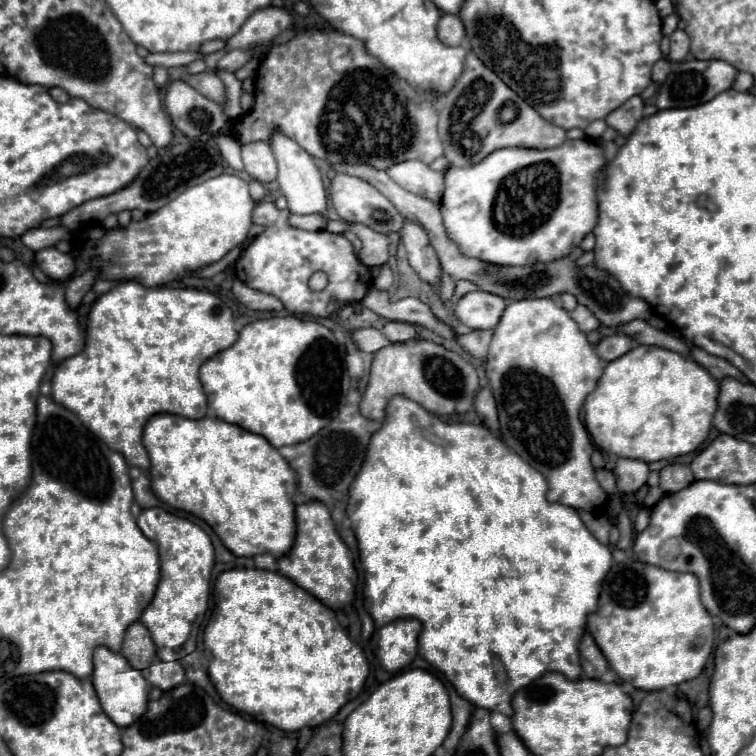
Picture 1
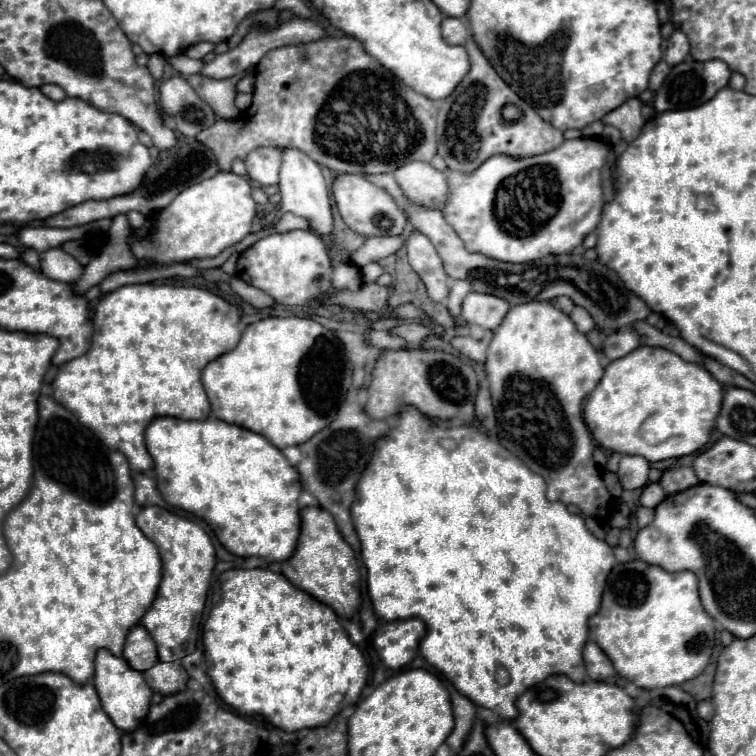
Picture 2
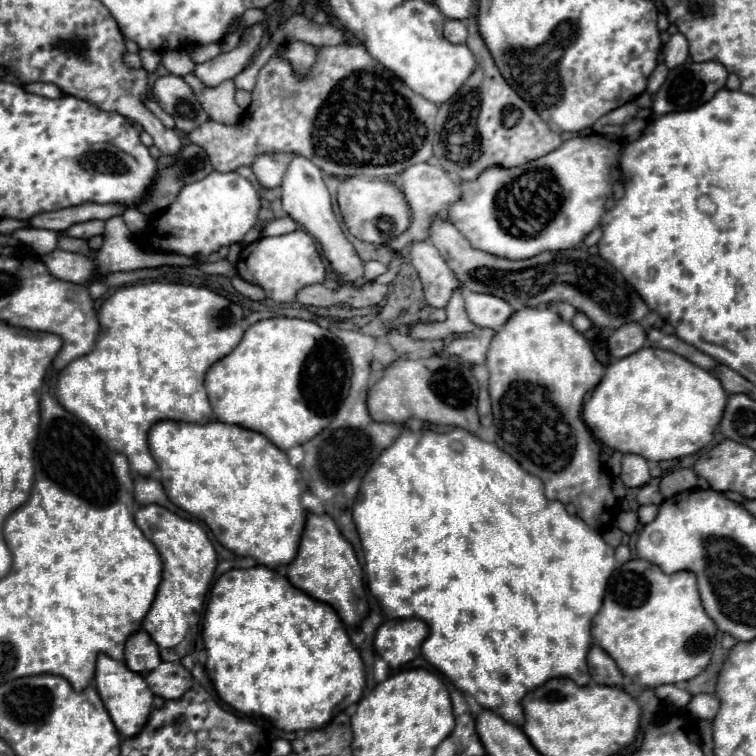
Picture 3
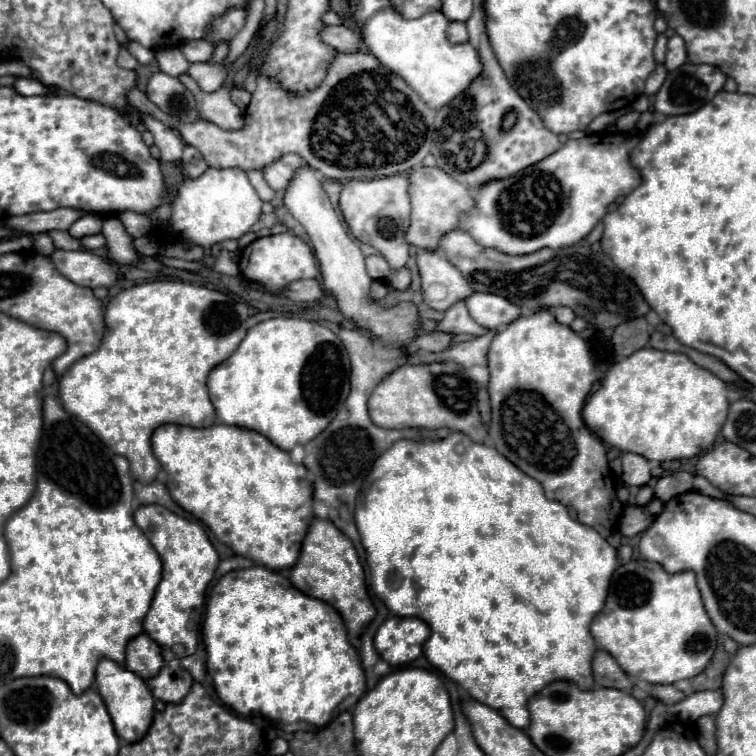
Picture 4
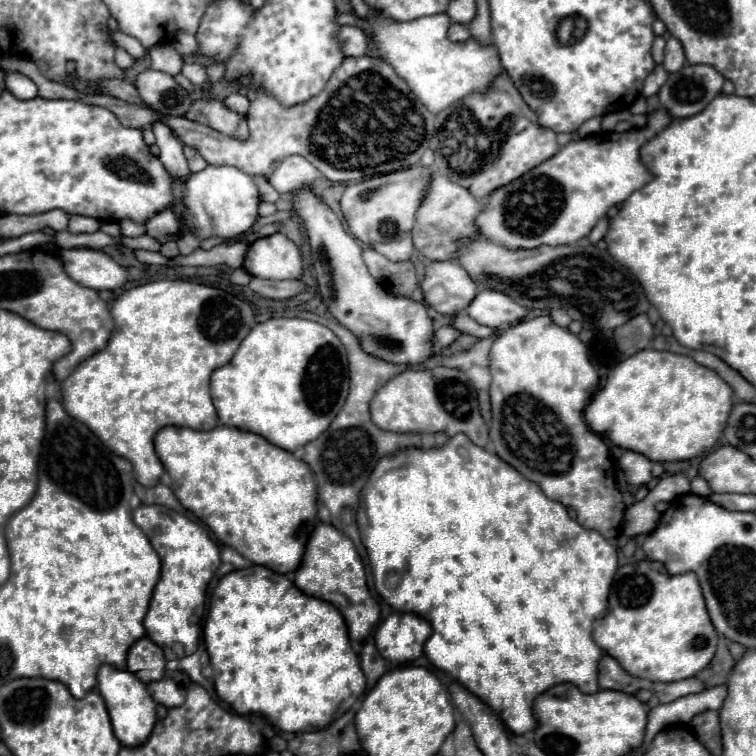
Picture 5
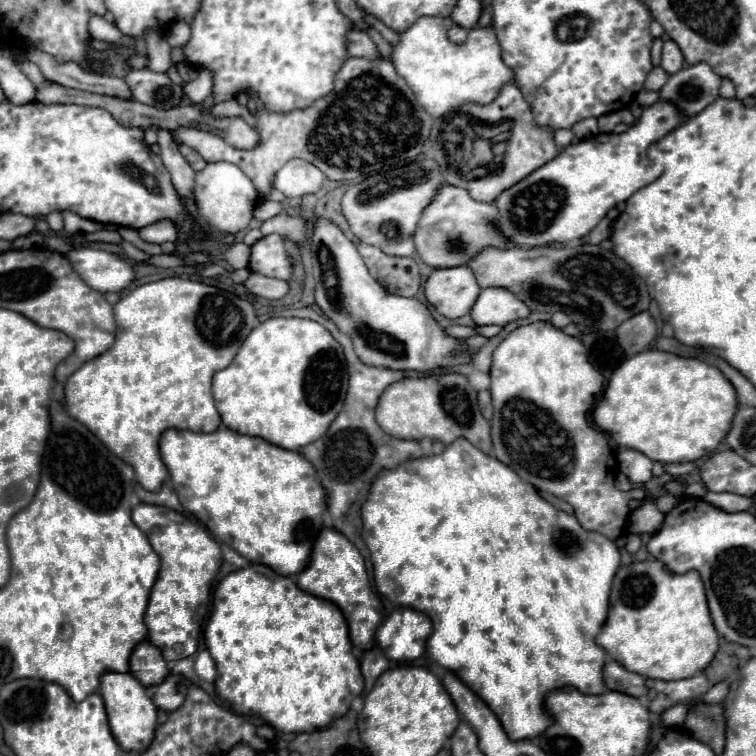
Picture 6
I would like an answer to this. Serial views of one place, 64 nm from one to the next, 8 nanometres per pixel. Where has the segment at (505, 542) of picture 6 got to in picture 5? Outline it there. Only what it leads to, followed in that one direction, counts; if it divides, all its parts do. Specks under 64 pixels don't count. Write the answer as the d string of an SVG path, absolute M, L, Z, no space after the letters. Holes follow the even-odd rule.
M456 434L438 450L410 448L410 450L398 452L396 456L386 456L372 470L372 476L368 478L368 484L364 486L364 492L360 496L360 506L358 506L356 516L358 516L362 542L368 550L376 592L392 608L400 612L414 612L432 624L432 636L424 644L424 652L430 658L430 662L436 668L446 670L452 678L456 678L462 686L466 686L474 696L484 700L504 720L506 728L512 734L522 736L538 728L538 722L532 712L534 700L538 694L552 688L554 684L570 682L578 686L584 694L594 694L600 690L598 662L602 660L604 652L592 640L592 628L594 628L594 620L602 618L608 608L608 594L610 594L612 578L614 578L614 572L618 570L618 548L610 544L596 530L582 528L576 520L568 516L566 508L560 502L546 498L538 484L524 480L520 472L516 472L510 464L504 464L504 460L500 460L496 454L490 454L488 450L472 444L468 436Z

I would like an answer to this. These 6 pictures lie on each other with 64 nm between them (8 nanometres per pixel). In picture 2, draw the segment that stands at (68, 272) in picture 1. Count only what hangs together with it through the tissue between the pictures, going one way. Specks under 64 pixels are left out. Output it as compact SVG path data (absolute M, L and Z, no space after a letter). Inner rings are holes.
M52 248L42 252L40 268L48 278L60 280L60 282L76 282L84 272L84 266L62 248Z

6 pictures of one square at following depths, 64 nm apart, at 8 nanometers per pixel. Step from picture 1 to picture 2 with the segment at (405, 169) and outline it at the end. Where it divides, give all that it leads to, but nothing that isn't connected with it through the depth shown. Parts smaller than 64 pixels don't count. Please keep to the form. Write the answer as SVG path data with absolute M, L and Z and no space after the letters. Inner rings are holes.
M412 162L396 168L392 172L402 192L410 202L426 208L442 210L448 200L448 182L446 172L432 168L428 162Z

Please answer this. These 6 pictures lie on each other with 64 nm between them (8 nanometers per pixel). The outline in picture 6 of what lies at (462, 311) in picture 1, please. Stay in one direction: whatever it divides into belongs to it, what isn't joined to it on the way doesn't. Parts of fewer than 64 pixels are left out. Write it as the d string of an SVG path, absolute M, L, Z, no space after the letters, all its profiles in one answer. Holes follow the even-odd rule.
M484 288L476 304L472 306L470 316L474 318L476 326L484 326L484 324L506 326L508 322L528 318L530 312L532 310L520 298L516 298L516 294L512 294L510 290Z

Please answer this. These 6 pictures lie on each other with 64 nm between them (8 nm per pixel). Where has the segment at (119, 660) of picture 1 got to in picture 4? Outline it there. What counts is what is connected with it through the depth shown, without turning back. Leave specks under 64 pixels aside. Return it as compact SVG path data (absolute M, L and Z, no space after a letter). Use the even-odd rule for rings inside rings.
M104 658L104 660L100 660L100 664L96 668L96 684L98 684L98 692L112 716L118 738L124 742L130 742L130 744L142 740L154 718L154 696L148 692L146 682L140 680L140 676L136 676L134 672L128 672L128 668L124 668L122 664L116 664L116 662Z

